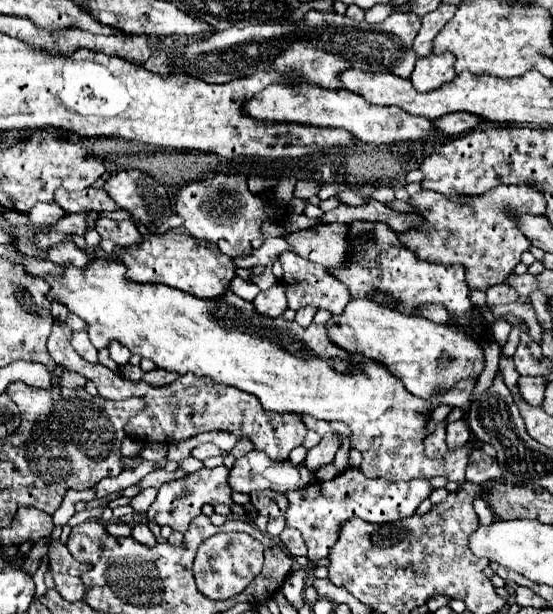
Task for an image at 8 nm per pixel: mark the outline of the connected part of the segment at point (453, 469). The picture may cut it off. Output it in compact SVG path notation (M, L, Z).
M97 258L85 268L77 268L73 264L65 264L63 268L65 272L57 278L41 276L51 286L47 298L51 302L61 302L71 314L77 314L85 320L89 339L93 346L97 346L97 350L107 348L111 342L119 342L127 346L131 354L149 358L155 362L157 368L163 368L167 372L191 372L197 376L209 376L219 384L235 386L243 392L249 392L261 400L265 410L279 414L309 414L327 422L345 422L353 432L351 448L357 448L363 454L363 462L359 468L367 478L385 478L389 482L397 482L443 476L459 484L465 482L465 468L475 446L467 442L457 450L447 450L439 460L427 458L423 442L429 436L429 402L409 394L403 382L389 374L383 364L367 360L365 356L359 356L357 364L357 358L351 352L339 348L331 338L327 340L327 328L323 324L313 322L307 328L301 328L295 320L291 322L281 316L261 316L251 302L245 302L233 292L223 294L219 300L201 300L191 294L181 294L181 290L173 290L165 284L137 284L125 278L125 266L113 260Z

